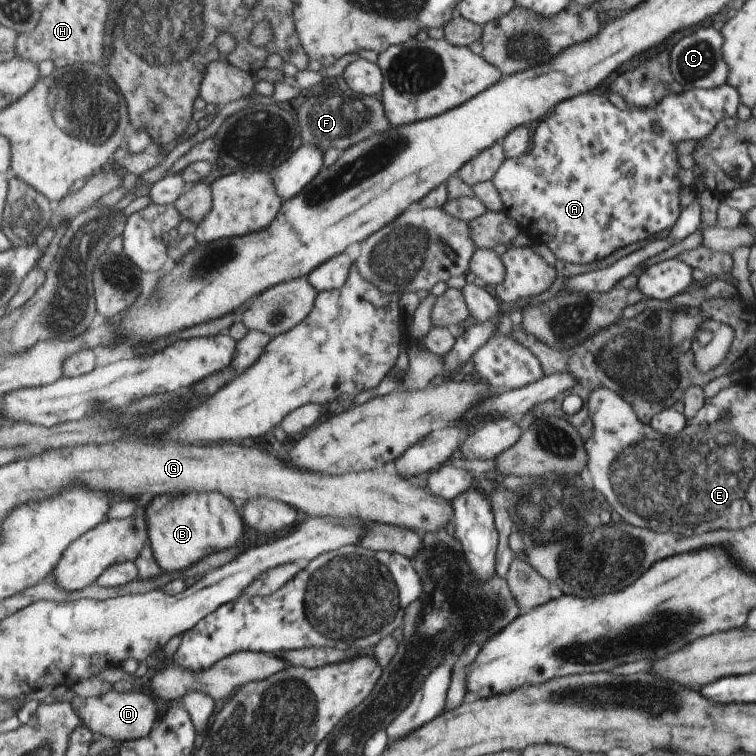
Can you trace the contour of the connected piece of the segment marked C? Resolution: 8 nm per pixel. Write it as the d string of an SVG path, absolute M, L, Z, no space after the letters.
M702 26L696 32L684 36L668 55L670 70L676 82L685 90L712 89L725 85L728 78L728 66L722 56L722 42L724 38L715 26Z

